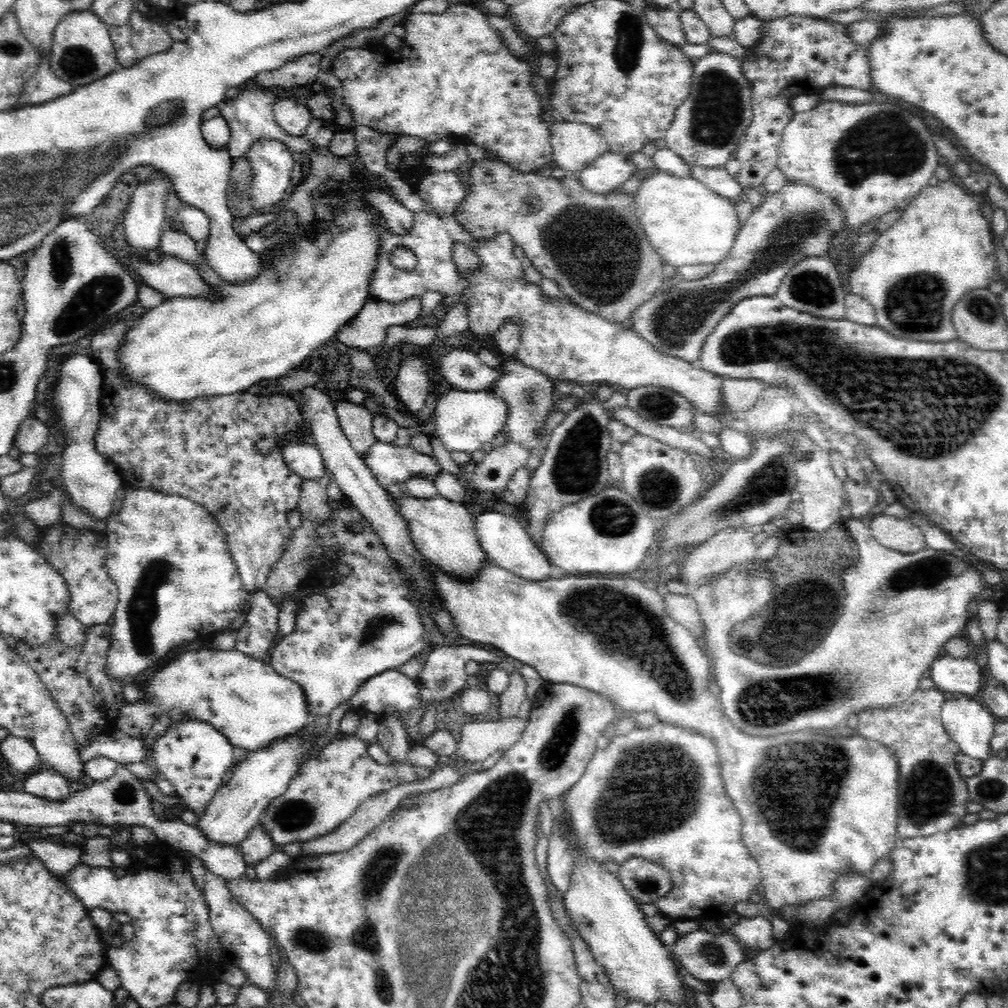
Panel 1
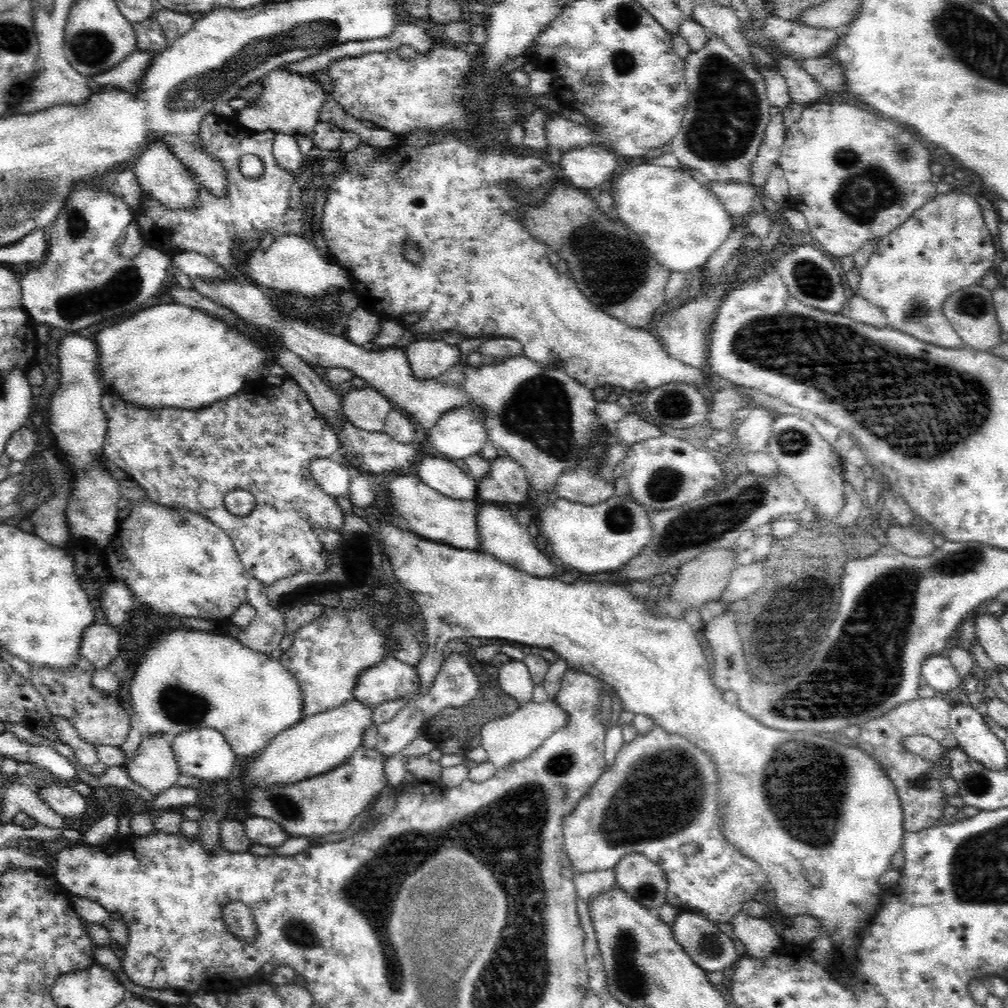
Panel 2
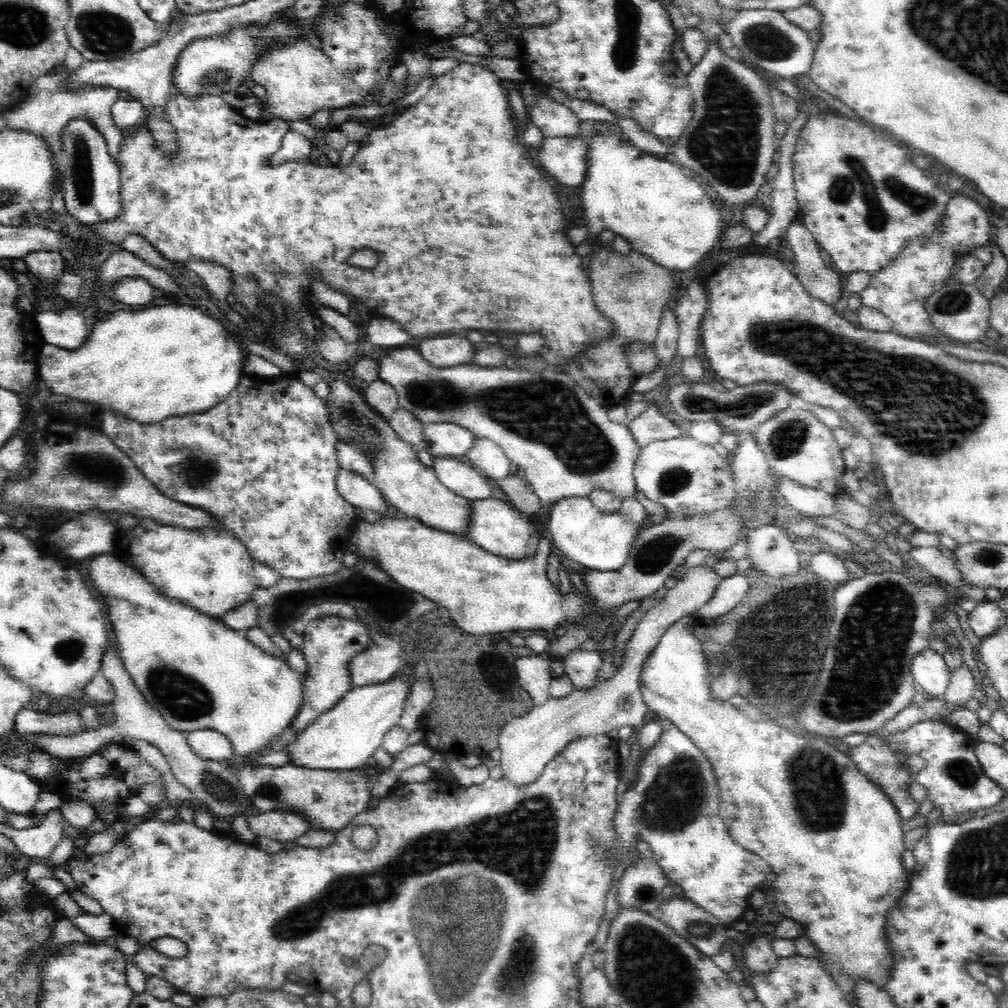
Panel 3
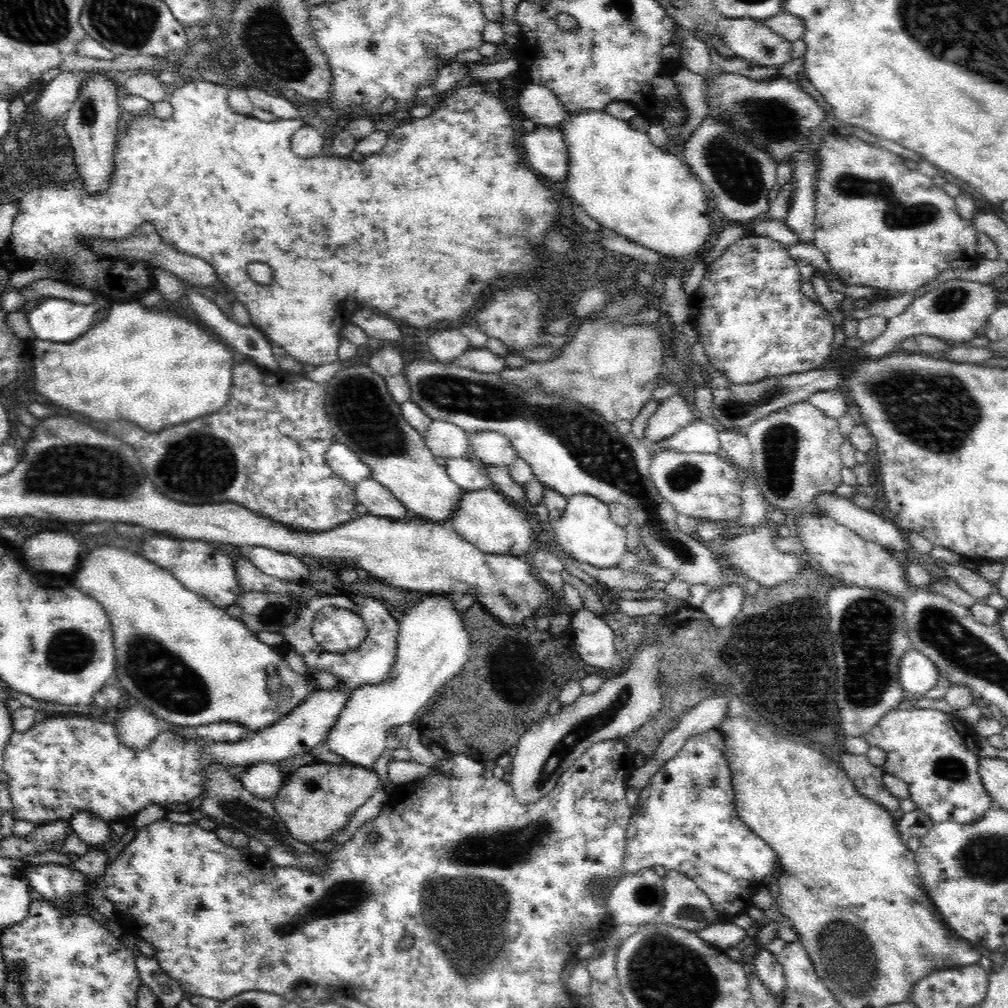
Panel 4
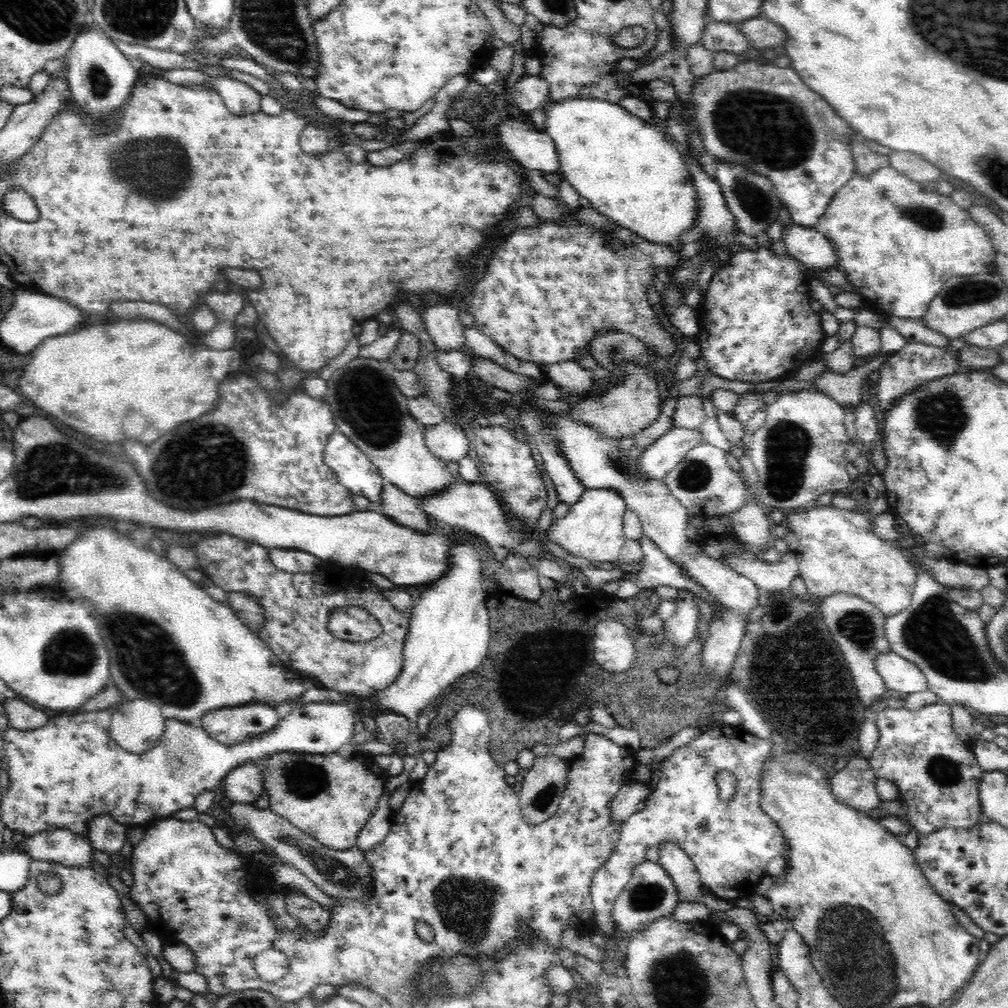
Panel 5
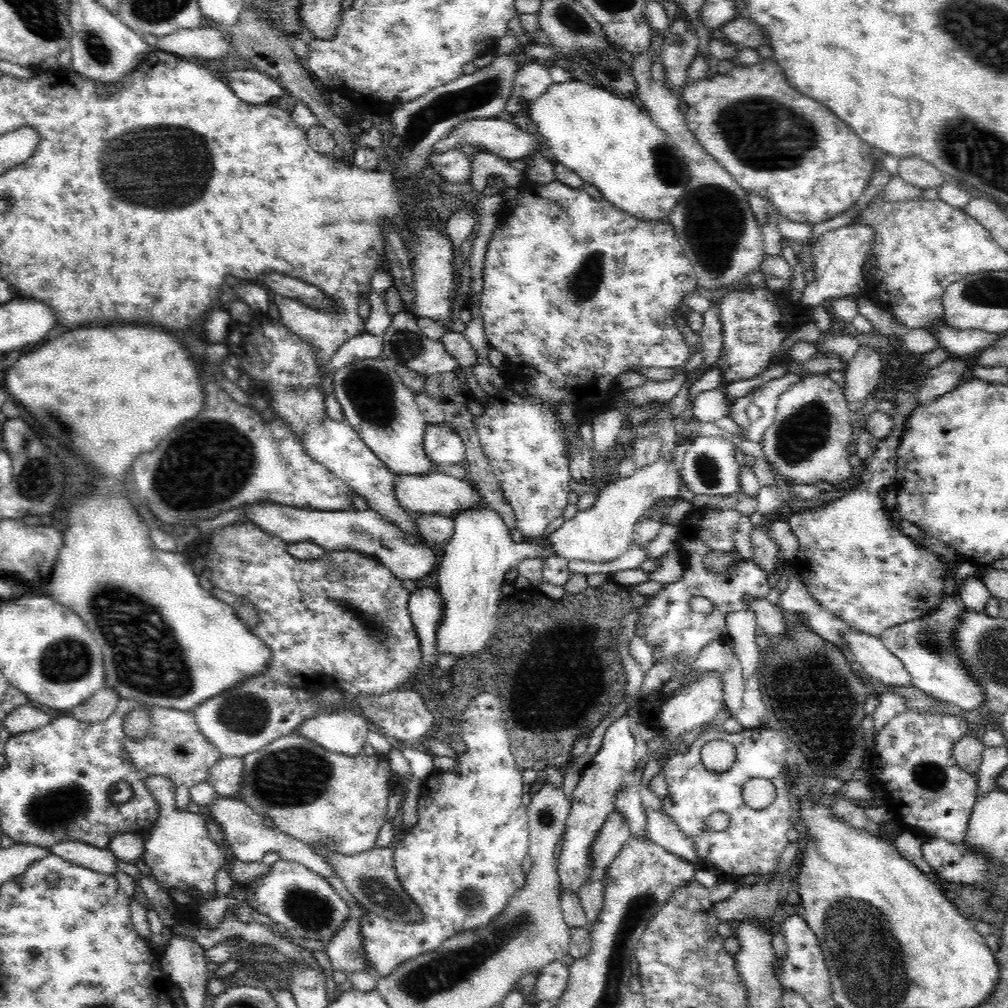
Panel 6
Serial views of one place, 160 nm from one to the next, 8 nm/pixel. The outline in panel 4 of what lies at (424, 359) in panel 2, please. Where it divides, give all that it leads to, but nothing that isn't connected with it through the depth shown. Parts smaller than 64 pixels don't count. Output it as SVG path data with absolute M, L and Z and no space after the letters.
M456 328L437 330L427 342L438 362L446 364L453 364L460 354L470 348L468 338Z

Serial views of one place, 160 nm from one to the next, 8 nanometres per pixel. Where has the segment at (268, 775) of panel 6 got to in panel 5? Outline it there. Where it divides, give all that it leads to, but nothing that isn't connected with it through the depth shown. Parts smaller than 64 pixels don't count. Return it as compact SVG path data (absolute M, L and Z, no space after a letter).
M345 751L340 752L340 754L326 754L326 756L320 756L320 754L305 754L304 752L282 752L282 754L272 754L272 756L264 758L264 760L258 760L256 764L258 767L263 767L263 792L269 796L269 808L272 809L272 812L290 821L297 829L314 837L314 839L322 843L322 845L341 851L356 847L358 834L360 834L360 830L364 828L364 824L374 816L374 812L376 812L376 808L378 808L378 802L380 802L380 796L382 796L382 792L384 792L385 789L385 780L388 778L384 770L374 764L368 756L359 753L346 754Z

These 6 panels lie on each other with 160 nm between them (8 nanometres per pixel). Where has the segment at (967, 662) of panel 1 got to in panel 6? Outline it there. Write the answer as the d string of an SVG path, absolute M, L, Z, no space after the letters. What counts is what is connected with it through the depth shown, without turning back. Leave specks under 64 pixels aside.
M854 629L846 634L846 643L854 660L859 662L864 671L873 679L886 686L898 686L899 688L914 685L904 664L886 649L882 640L877 636Z

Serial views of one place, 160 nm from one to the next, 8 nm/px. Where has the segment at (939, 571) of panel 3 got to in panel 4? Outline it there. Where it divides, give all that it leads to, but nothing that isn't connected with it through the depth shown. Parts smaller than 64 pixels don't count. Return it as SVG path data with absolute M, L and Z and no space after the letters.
M937 560L937 564L942 570L946 577L950 577L959 584L968 594L974 596L974 598L984 600L987 596L996 592L993 589L991 582L980 577L978 573L972 571L960 563L941 563Z

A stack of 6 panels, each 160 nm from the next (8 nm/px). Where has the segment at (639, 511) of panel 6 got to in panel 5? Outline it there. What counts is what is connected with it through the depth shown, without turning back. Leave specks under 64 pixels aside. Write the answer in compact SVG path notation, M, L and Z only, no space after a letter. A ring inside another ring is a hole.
M676 427L662 434L654 444L650 444L642 452L639 458L639 472L649 478L664 481L666 474L693 446L702 441L704 440L699 429ZM608 488L586 489L564 518L556 519L549 528L551 541L564 547L574 556L590 561L614 562L625 543L624 519L628 505L618 490Z

